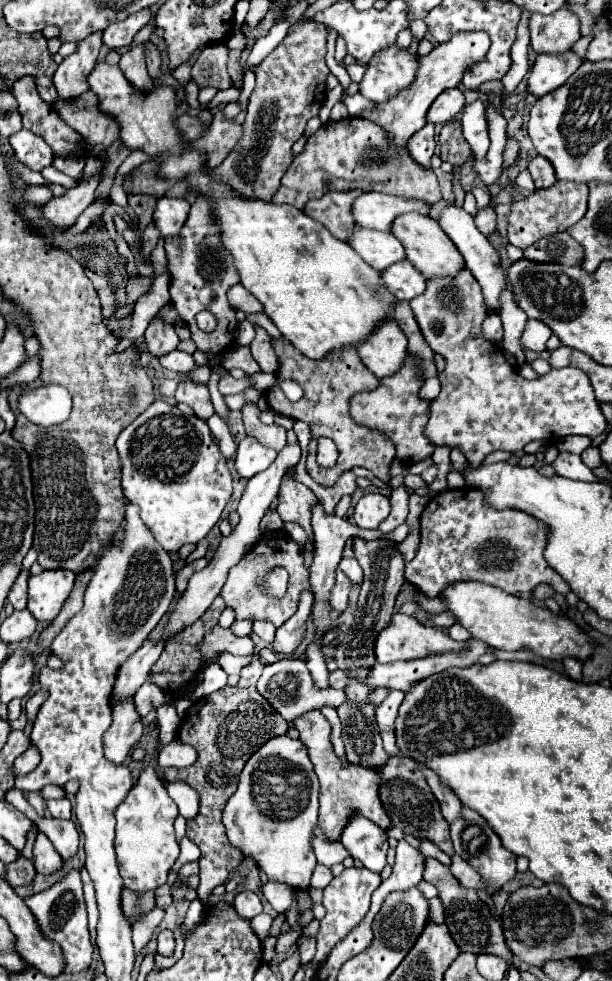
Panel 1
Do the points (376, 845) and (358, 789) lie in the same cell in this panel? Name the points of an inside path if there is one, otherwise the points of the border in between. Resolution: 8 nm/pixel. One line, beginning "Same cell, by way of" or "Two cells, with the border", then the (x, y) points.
Two cells, with the border (355, 811), (362, 814), (364, 817), (367, 817), (367, 820), (372, 820), (375, 824), (378, 824), (379, 828), (383, 828), (383, 830), (387, 831)

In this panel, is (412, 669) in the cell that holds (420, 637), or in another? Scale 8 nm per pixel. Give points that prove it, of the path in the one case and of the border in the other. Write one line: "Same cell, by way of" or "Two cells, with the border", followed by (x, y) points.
Two cells, with the border (376, 663), (388, 664), (399, 660), (416, 660), (432, 656), (433, 654), (461, 653), (464, 649), (468, 649), (466, 642)

